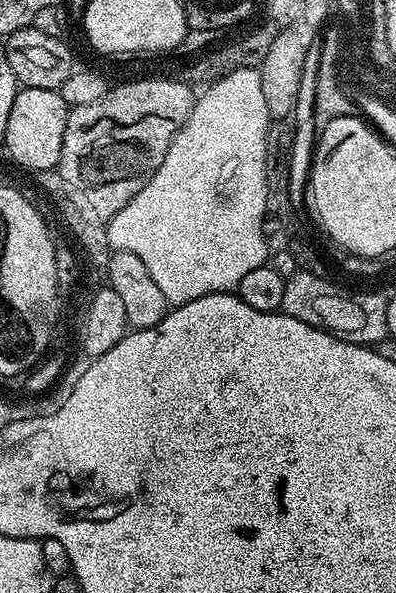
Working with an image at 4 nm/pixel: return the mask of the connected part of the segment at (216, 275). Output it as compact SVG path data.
M245 70L238 71L237 75L229 75L228 78L211 83L205 91L202 104L197 101L194 102L192 114L186 119L184 126L176 134L176 138L164 158L164 162L160 166L160 170L156 170L156 174L148 182L148 186L144 186L144 190L140 190L140 194L136 194L136 198L132 198L132 202L128 202L128 206L124 206L124 210L120 210L120 214L113 216L109 224L106 225L110 248L114 252L136 254L136 258L140 258L140 262L144 262L144 266L148 266L148 274L152 274L152 279L156 281L156 286L160 286L166 303L170 306L187 304L196 298L204 298L213 292L234 292L238 287L240 278L244 278L244 274L248 274L251 270L256 270L262 264L267 263L268 260L268 250L266 252L267 233L264 231L266 199L268 198L268 186L266 185L266 135L270 129L272 117L268 103L264 100L263 88L259 88L258 78L254 76L254 72Z

